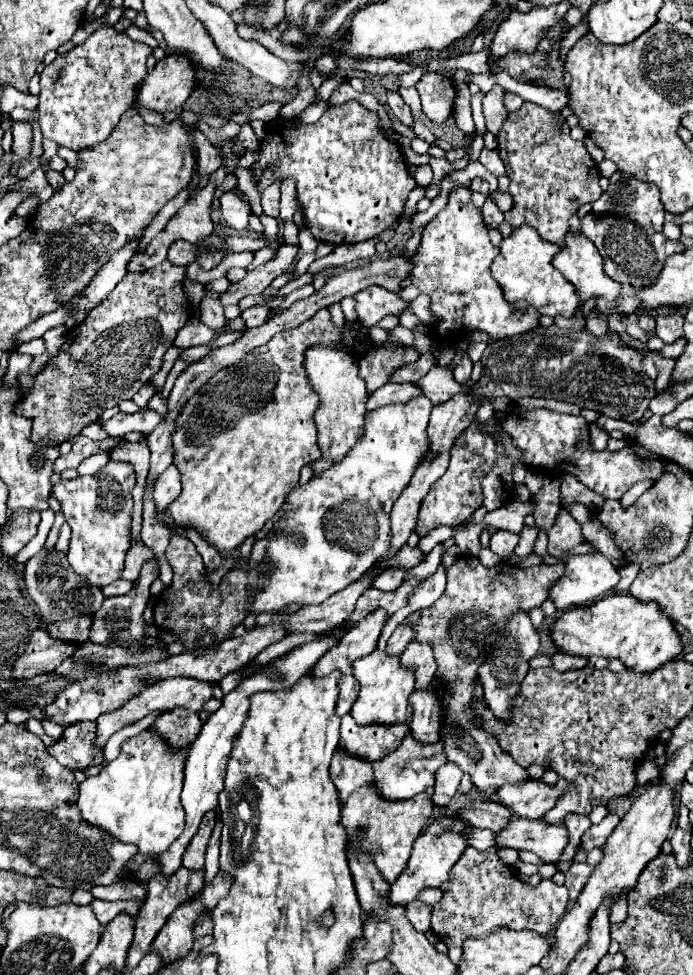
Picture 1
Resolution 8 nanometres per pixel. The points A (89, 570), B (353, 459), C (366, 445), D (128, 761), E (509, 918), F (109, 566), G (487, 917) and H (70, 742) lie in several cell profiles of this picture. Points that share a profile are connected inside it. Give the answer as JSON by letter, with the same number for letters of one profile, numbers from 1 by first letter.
{"A":1,"B":2,"C":2,"D":3,"E":4,"F":1,"G":4,"H":5}

